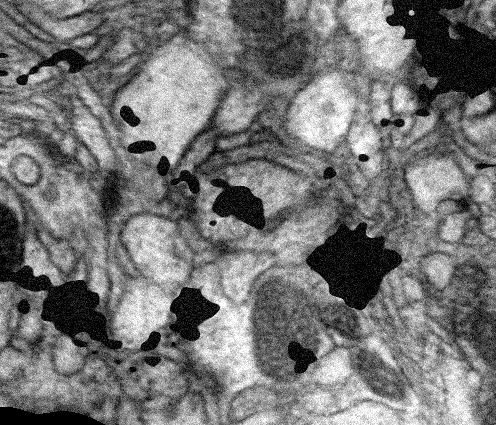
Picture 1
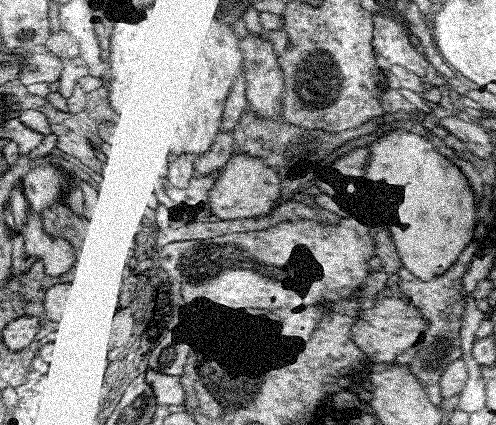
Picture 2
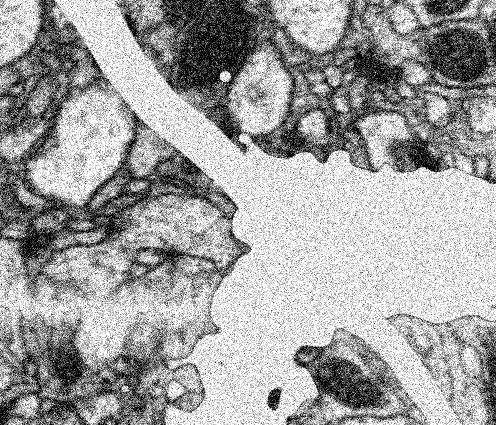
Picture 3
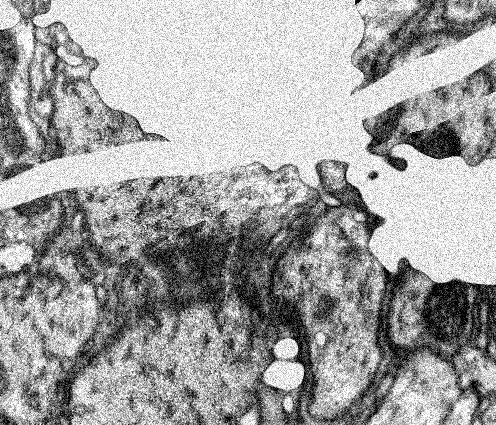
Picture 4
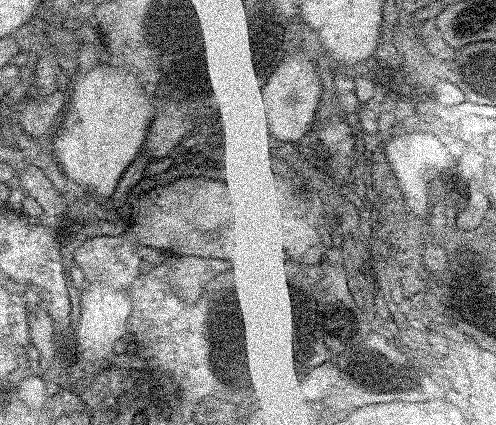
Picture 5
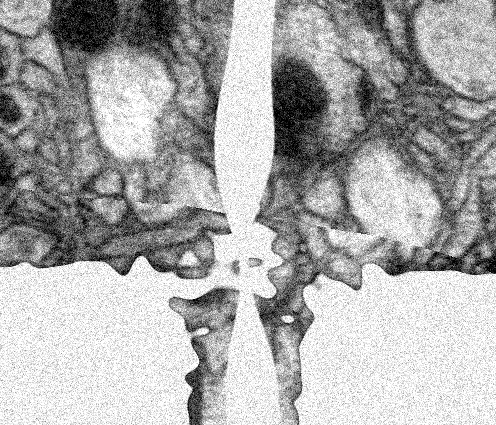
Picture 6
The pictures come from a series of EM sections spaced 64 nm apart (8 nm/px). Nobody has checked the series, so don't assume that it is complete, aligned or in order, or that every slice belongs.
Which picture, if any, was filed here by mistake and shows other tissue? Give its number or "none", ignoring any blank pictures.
4

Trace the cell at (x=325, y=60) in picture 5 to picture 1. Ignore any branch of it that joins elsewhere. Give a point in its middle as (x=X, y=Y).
(x=351, y=60)

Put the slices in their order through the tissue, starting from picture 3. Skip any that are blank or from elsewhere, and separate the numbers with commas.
3, 5, 1, 6, 2

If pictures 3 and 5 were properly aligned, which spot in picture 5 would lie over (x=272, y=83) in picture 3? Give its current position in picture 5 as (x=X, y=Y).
(x=303, y=86)

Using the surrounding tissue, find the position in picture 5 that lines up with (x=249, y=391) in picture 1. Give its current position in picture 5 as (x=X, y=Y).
(x=208, y=398)

